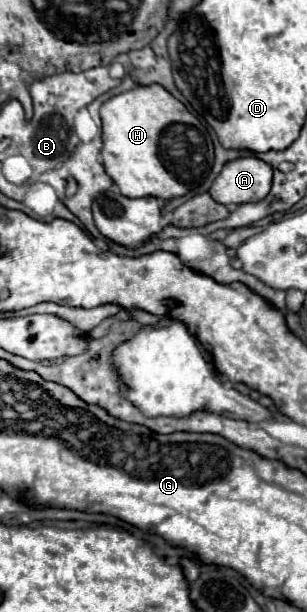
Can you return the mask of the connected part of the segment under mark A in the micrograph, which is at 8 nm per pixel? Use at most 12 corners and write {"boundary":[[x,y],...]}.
{"boundary":[[259,158],[227,162],[209,194],[219,204],[259,202],[273,168]]}

